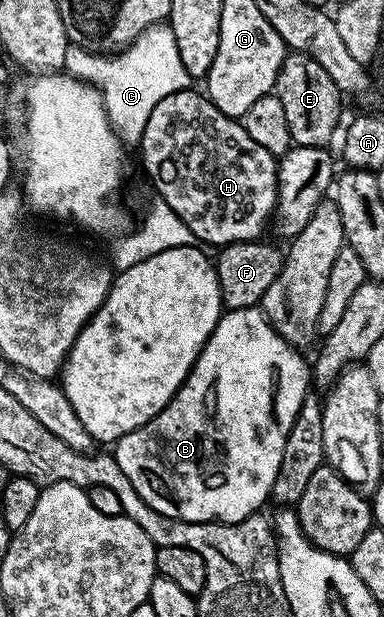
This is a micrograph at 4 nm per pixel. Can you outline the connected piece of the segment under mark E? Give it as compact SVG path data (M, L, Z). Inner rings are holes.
M288 52L284 55L284 63L276 77L274 93L278 100L282 100L282 109L286 112L286 124L290 124L290 136L293 143L298 146L323 146L329 145L332 133L341 125L340 89L326 76L326 68L318 64L305 54ZM340 122L340 123L339 123Z

